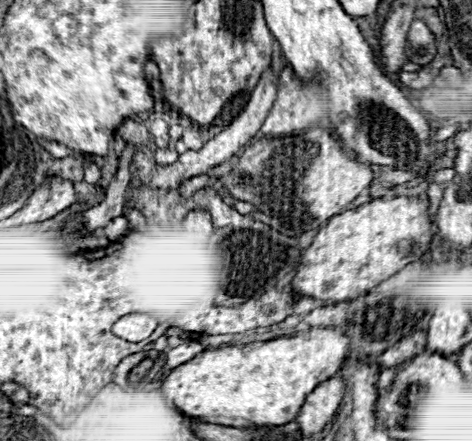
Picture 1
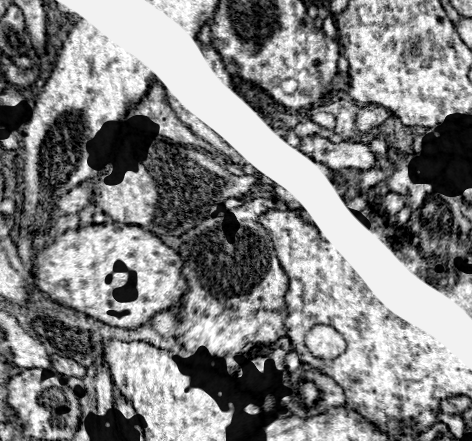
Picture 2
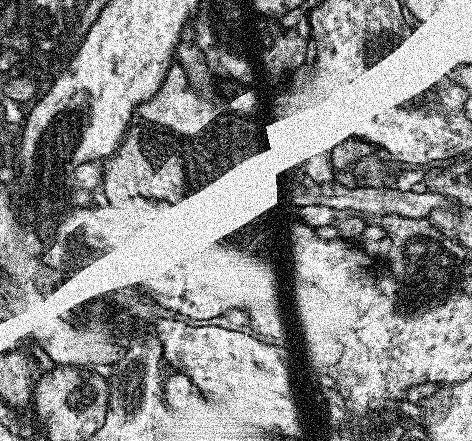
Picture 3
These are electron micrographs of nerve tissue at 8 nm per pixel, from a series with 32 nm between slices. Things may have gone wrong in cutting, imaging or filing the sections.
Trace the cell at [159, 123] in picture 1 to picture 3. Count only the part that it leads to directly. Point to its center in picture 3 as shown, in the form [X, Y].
[317, 166]

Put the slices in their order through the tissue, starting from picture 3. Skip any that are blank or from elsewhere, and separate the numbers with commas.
3, 2, 1

